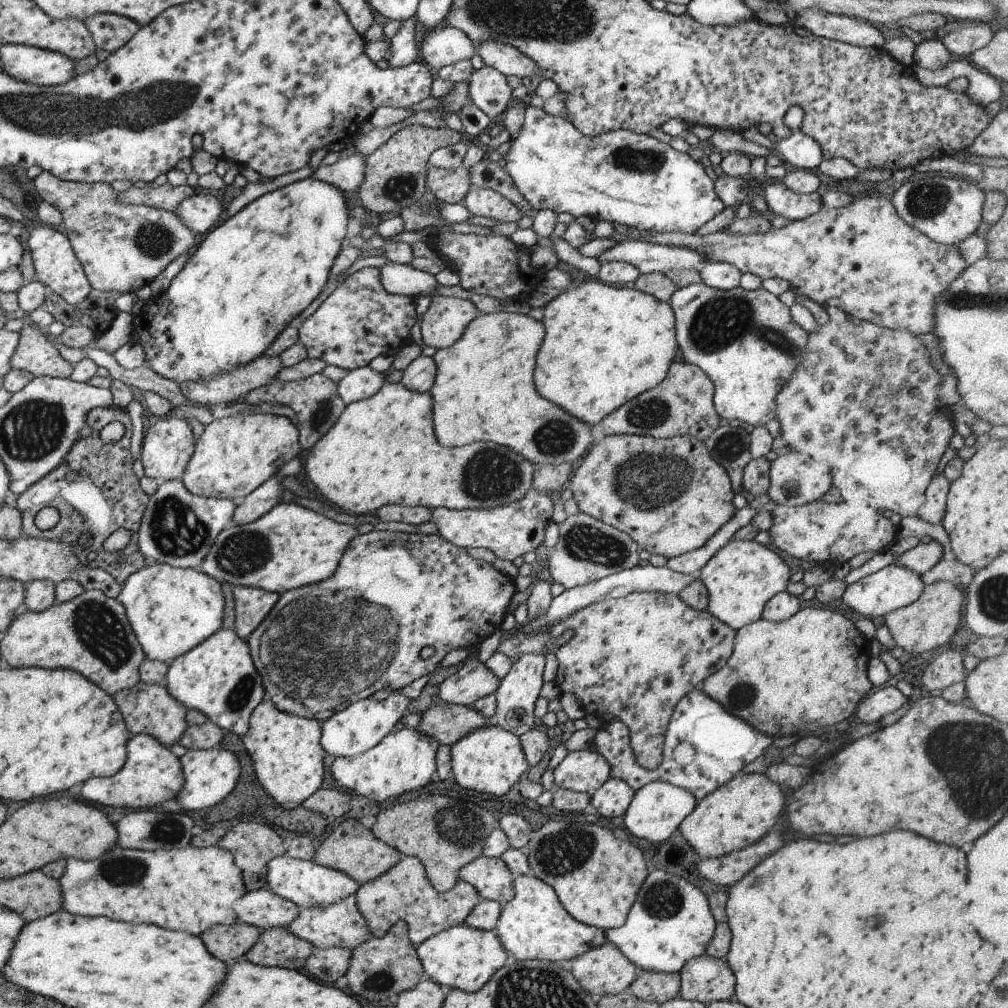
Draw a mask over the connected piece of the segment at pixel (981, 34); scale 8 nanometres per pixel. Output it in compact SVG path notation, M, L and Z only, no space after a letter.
M971 22L970 25L957 28L939 40L953 58L964 57L966 60L972 52L983 48L993 36L988 23Z

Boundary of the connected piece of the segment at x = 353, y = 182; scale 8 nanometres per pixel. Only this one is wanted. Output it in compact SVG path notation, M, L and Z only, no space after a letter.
M349 150L343 159L335 161L331 165L319 165L309 176L328 184L336 184L341 191L356 192L364 175L364 158L361 154Z

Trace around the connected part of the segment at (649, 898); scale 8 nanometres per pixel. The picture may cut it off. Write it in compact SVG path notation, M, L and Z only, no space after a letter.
M653 868L652 871L647 873L645 880L639 887L639 892L637 893L637 896L635 897L635 900L633 901L633 904L625 917L625 922L623 922L620 927L615 927L604 931L604 936L605 940L613 943L614 946L621 951L621 954L625 956L631 964L635 965L638 970L651 971L654 973L678 973L681 970L682 965L684 965L688 960L705 954L707 945L709 944L711 936L713 936L713 926L715 926L715 924L717 924L717 922L713 918L712 912L710 911L707 894L703 894L703 890L699 890L693 882L689 882L689 880L684 877L670 874L669 872L665 872L665 870L655 870Z

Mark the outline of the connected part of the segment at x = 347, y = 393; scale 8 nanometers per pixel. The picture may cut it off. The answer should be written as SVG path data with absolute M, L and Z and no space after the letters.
M370 367L350 370L337 383L337 392L345 404L373 396L384 383L384 373L376 372Z

